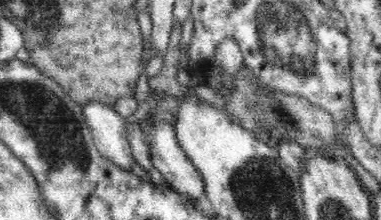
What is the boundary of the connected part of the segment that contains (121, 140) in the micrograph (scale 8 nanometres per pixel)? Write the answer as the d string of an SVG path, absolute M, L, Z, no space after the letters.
M87 101L81 107L94 145L101 156L121 169L131 171L131 166L136 163L136 160L133 158L127 140L125 118L121 117L114 107L100 102Z

